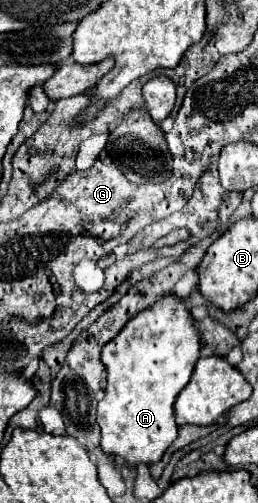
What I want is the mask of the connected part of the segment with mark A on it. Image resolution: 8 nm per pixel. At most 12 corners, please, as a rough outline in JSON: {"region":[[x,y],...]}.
{"region":[[174,294],[102,348],[106,454],[162,458],[202,342]]}

